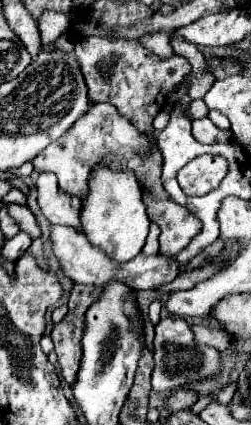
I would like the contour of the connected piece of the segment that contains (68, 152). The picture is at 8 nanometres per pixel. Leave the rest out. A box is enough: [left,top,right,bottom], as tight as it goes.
[33,104,201,256]

